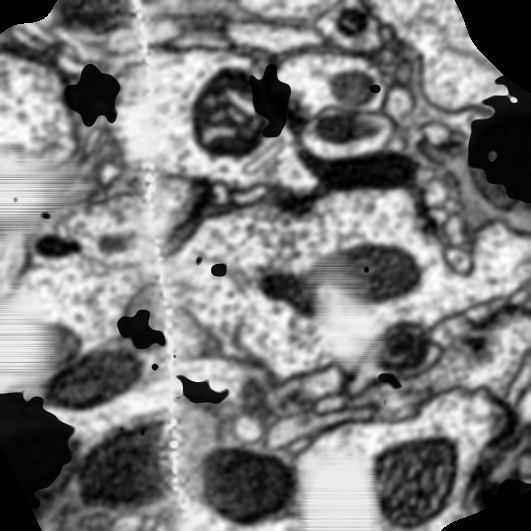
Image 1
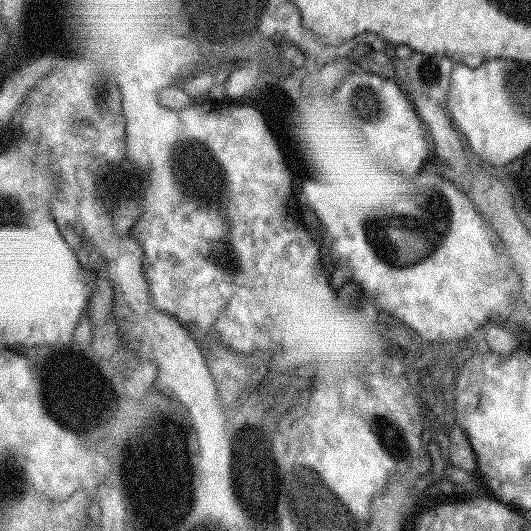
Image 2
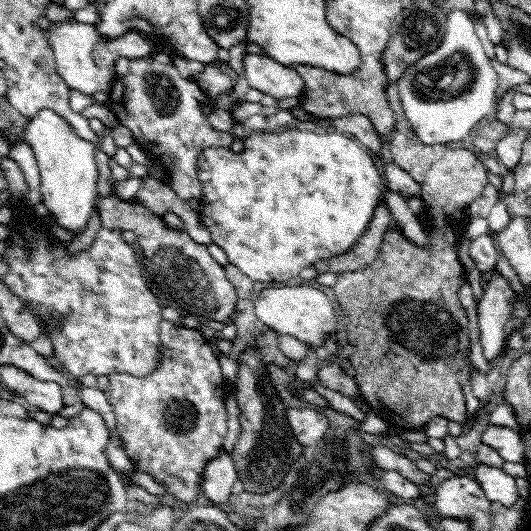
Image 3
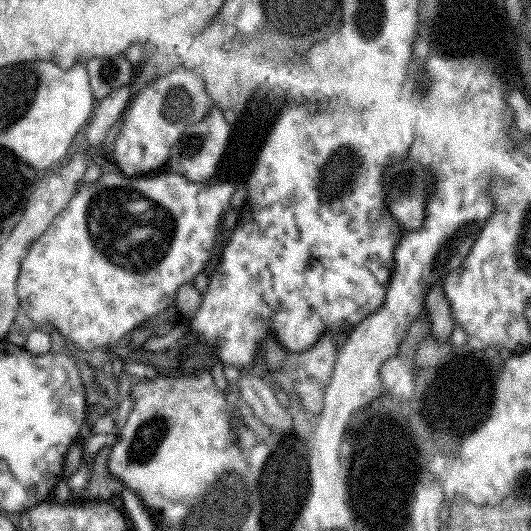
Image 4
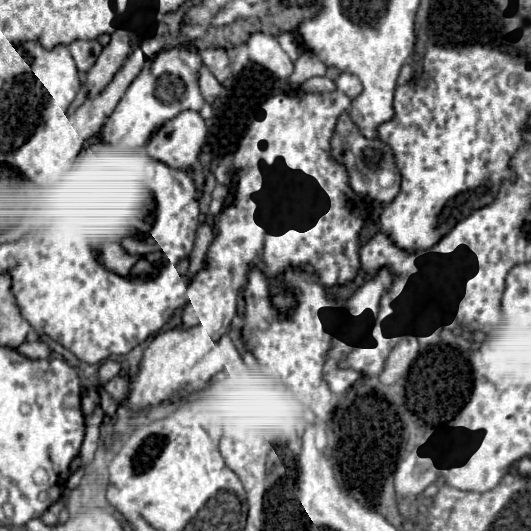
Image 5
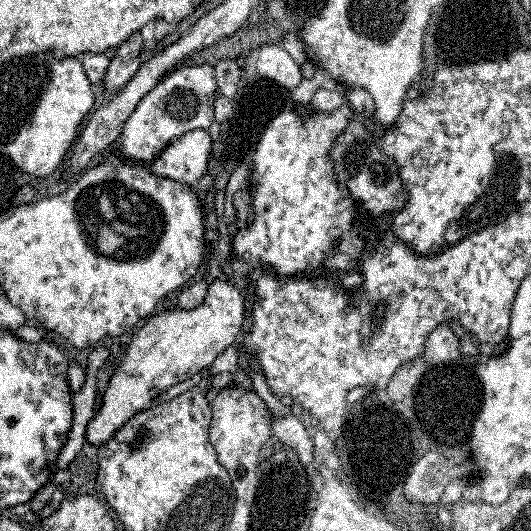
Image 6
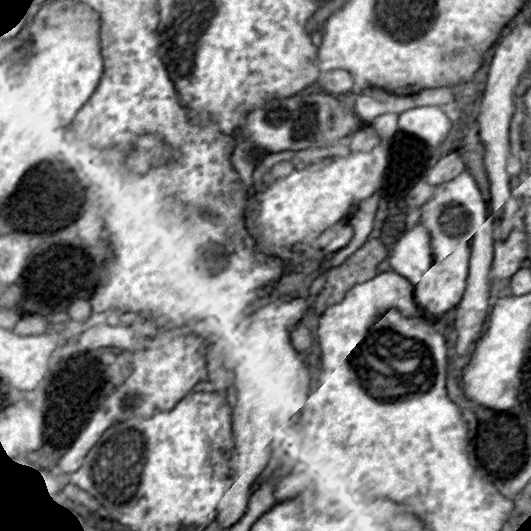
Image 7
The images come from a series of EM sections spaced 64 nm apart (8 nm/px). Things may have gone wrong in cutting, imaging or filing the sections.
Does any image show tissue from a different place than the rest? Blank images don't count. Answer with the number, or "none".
3

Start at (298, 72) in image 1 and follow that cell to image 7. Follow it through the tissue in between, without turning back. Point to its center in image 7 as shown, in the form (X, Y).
(454, 215)

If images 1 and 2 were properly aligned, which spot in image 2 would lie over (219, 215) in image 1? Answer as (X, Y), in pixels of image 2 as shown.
(324, 284)

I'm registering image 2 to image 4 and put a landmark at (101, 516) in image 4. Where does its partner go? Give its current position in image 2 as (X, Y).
(437, 514)

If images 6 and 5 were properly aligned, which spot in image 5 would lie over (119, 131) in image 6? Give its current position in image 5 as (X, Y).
(109, 116)

